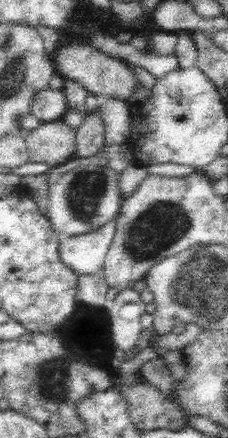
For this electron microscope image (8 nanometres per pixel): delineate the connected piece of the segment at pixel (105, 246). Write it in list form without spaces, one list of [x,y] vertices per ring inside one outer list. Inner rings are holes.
[[[110,221],[96,232],[63,238],[58,246],[60,261],[76,275],[99,273],[101,263],[109,251],[113,227],[113,221]]]

